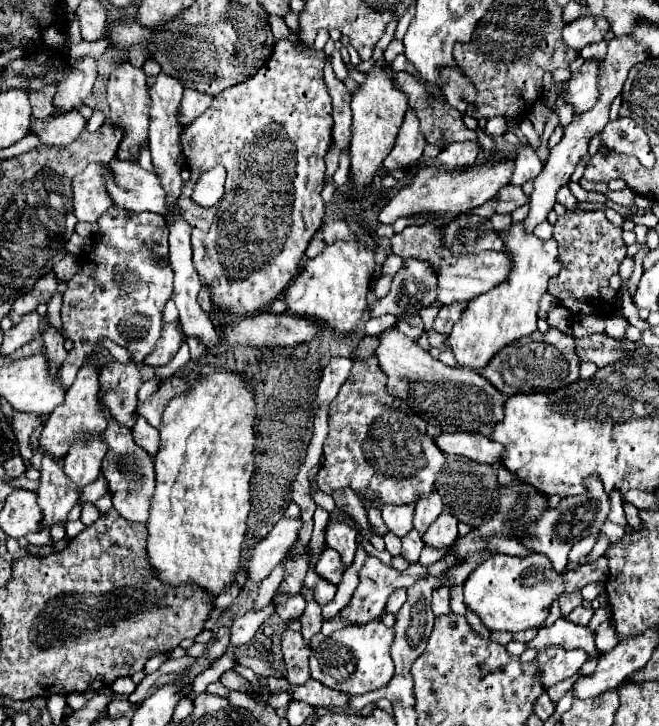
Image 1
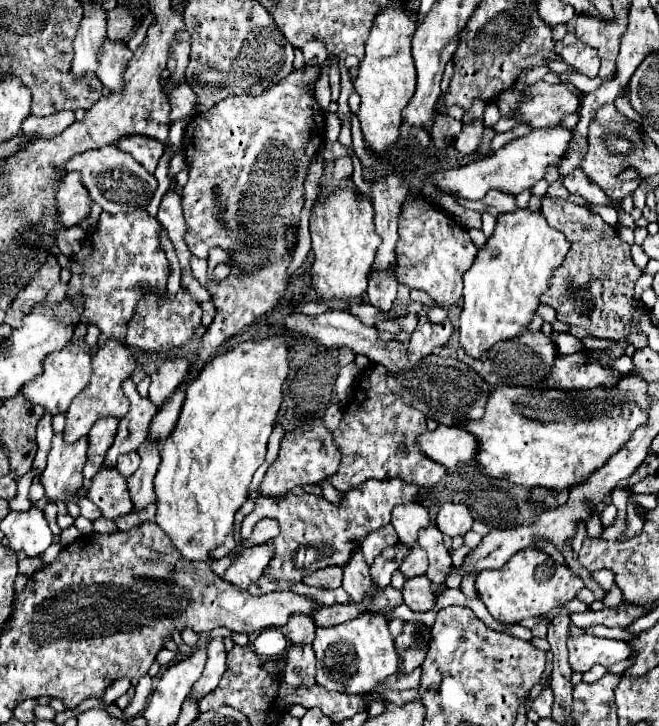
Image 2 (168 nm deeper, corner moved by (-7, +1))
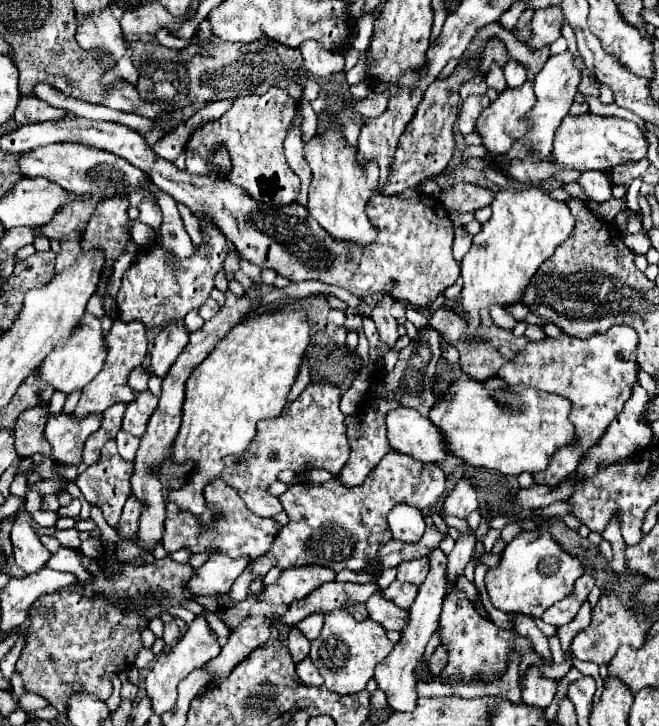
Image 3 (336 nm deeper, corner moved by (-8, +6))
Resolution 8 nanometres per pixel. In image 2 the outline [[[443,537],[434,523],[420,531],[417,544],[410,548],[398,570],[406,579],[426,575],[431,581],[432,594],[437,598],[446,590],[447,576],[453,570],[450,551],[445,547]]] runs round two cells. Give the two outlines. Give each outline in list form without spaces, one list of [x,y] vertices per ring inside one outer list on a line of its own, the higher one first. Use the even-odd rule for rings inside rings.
[[[432,523],[429,525],[429,527],[426,527],[426,529],[420,531],[416,544],[420,547],[420,549],[423,549],[424,552],[426,552],[428,558],[428,569],[426,572],[426,576],[427,580],[431,581],[432,594],[437,598],[439,598],[439,596],[444,593],[443,591],[446,590],[447,576],[453,570],[451,563],[452,559],[451,556],[449,556],[450,551],[448,551],[445,547],[443,537],[444,534],[441,534],[441,532],[439,532],[437,524]]]
[[[415,545],[410,548],[410,553],[399,566],[398,572],[403,574],[406,579],[411,579],[426,575],[428,569],[428,558],[426,552]]]

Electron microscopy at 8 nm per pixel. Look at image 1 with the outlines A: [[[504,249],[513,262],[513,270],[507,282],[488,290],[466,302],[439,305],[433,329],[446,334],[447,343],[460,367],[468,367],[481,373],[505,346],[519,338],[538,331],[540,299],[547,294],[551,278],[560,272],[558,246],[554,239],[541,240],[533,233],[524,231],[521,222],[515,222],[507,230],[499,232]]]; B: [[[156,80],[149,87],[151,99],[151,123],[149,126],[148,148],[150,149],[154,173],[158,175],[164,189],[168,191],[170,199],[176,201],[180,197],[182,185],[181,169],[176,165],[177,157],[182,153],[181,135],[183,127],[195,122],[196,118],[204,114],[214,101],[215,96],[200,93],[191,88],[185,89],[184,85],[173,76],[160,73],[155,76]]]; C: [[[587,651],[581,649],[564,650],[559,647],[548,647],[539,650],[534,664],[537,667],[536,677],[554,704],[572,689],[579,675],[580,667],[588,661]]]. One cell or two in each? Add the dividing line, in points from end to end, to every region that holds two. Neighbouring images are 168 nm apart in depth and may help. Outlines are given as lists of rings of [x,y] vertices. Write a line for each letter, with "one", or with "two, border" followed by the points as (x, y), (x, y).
A: two, border (467, 303), (461, 316), (448, 332), (448, 335)
B: two, border (184, 88), (176, 115), (177, 121), (182, 127)
C: two, border (577, 674), (557, 681), (545, 689)

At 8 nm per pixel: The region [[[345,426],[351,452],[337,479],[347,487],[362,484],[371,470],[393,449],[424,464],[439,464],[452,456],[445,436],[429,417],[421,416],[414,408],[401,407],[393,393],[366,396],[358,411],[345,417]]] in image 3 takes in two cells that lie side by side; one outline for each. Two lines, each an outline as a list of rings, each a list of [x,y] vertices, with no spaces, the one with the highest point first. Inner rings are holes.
[[[389,393],[386,396],[366,396],[358,411],[345,417],[345,426],[351,452],[347,464],[342,468],[337,477],[342,485],[353,487],[362,484],[371,470],[376,468],[380,460],[393,450],[387,438],[385,416],[387,416],[390,410],[400,407],[401,404],[396,400],[393,393]]]
[[[414,408],[390,410],[385,416],[385,427],[390,446],[396,452],[424,464],[439,464],[452,456],[440,429]]]

